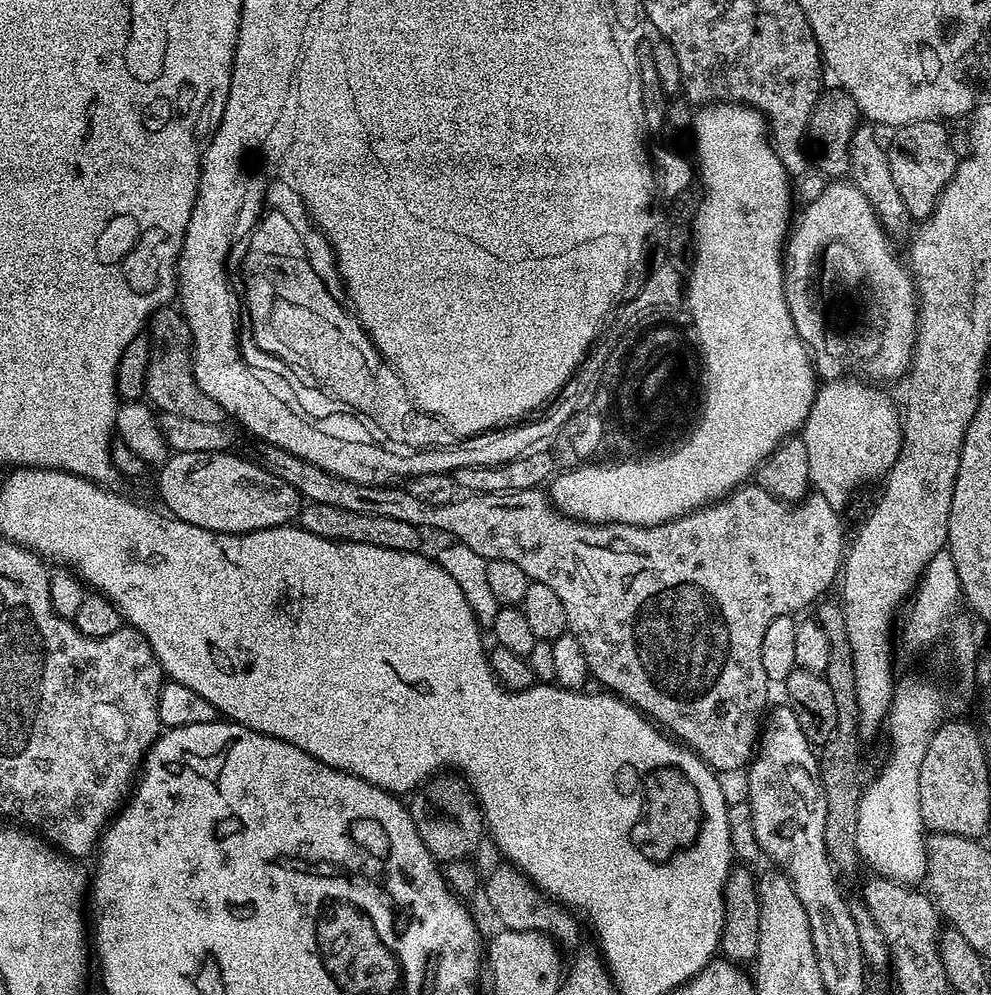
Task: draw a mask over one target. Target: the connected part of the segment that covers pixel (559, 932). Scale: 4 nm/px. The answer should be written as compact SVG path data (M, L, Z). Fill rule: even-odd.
M511 866L496 868L494 874L490 874L483 881L482 896L488 899L493 914L504 923L501 925L505 929L514 932L545 932L555 940L557 948L568 958L576 956L581 950L581 921L569 909L541 892L520 869Z

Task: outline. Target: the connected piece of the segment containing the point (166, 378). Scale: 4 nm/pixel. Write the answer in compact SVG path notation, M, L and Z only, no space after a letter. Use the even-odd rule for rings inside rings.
M172 306L159 308L150 317L146 335L150 338L150 366L146 370L144 383L147 399L163 413L178 414L193 421L221 423L222 413L218 402L214 402L214 398L210 398L210 394L198 386L198 378L194 378L192 335L183 315Z

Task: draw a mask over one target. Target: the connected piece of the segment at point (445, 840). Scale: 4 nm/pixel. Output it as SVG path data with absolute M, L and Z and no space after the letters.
M448 775L433 776L410 796L410 811L418 838L426 842L426 850L430 850L430 854L440 862L469 859L486 834L484 813L476 801L476 795L459 775Z

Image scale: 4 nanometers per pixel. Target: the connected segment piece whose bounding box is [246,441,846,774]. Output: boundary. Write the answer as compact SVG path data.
M264 441L252 443L254 444L249 446L248 452L246 451L247 459L262 466L262 470L266 470L268 474L274 474L274 478L282 478L282 482L290 482L290 486L294 486L294 490L300 493L305 501L322 506L338 506L342 510L354 510L354 514L378 514L378 518L395 518L402 522L410 522L410 526L421 530L437 528L440 532L449 532L452 535L449 537L453 541L470 546L470 550L474 550L474 554L482 554L484 560L514 562L528 575L529 581L550 586L562 600L562 605L565 606L568 619L567 631L572 633L582 646L582 653L589 664L591 679L593 681L596 679L600 683L597 685L603 686L620 699L628 701L629 704L640 709L645 716L658 722L661 729L667 730L677 741L683 742L692 751L698 753L713 770L720 774L736 772L739 768L747 769L758 748L762 721L765 719L766 709L769 707L770 681L766 678L765 668L762 667L762 638L770 627L770 622L774 622L774 618L797 614L796 612L802 611L803 608L811 609L827 593L824 591L832 583L834 583L833 585L837 583L838 573L841 571L842 561L846 555L846 536L844 540L844 524L840 521L841 513L834 506L830 506L830 502L826 502L826 498L822 498L819 494L809 494L803 500L789 502L780 500L755 482L748 482L736 487L723 500L706 504L702 508L695 508L694 511L688 512L684 516L667 520L661 524L651 524L650 526L590 524L582 520L573 520L571 516L556 511L549 493L540 488L518 490L517 492L468 494L455 500L452 504L434 505L430 502L422 502L422 498L414 498L414 494L410 494L407 487L392 484L363 484L353 480L343 480L340 476L330 474L326 470L298 458L298 454L290 454L286 450L282 450L282 446L274 446Z

